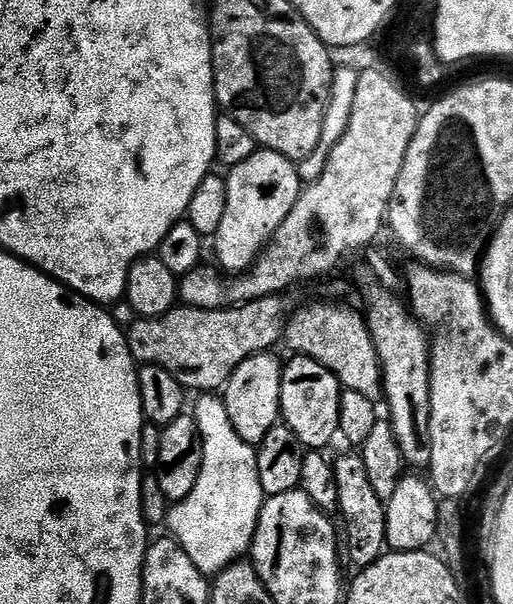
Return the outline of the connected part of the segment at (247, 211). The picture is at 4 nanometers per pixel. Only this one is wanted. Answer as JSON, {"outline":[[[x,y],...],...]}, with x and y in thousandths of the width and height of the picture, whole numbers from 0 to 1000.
{"outline":[[[499,247],[485,265],[448,276],[441,290],[442,343],[431,377],[415,389],[419,427],[437,449],[466,457],[505,432],[522,401],[534,396],[548,371],[571,351],[587,320],[577,270],[530,248]]]}

